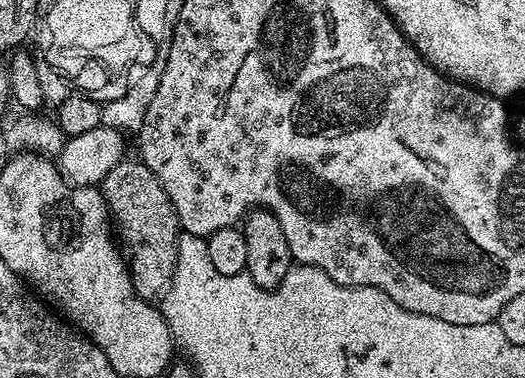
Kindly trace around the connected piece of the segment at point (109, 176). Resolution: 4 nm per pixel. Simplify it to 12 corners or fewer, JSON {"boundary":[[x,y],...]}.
{"boundary":[[139,158],[102,190],[138,297],[174,275],[180,218]]}

